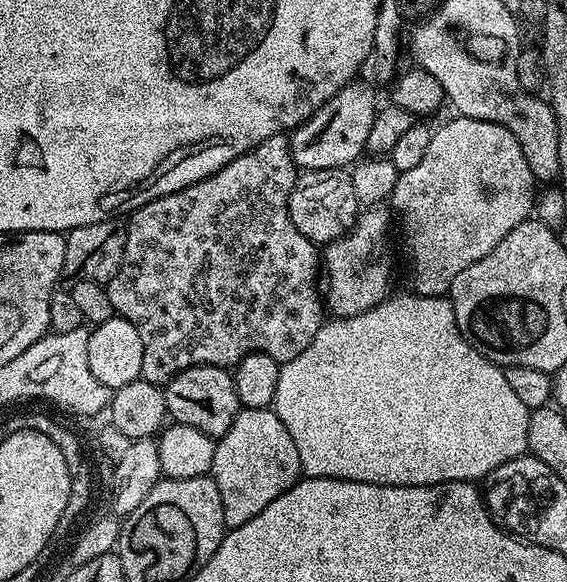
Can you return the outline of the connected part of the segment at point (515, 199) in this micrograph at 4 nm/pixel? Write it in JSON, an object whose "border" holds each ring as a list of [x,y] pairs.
{"border":[[[453,116],[450,122],[436,127],[422,162],[398,174],[391,195],[391,210],[396,221],[397,218],[401,221],[401,238],[409,253],[412,293],[428,298],[448,295],[451,284],[455,284],[455,276],[459,276],[463,268],[471,268],[475,260],[483,260],[483,256],[487,256],[487,252],[491,252],[507,232],[530,221],[535,210],[533,186],[535,179],[531,168],[527,168],[523,148],[519,148],[519,140],[515,140],[507,128],[487,120],[460,116]]]}

